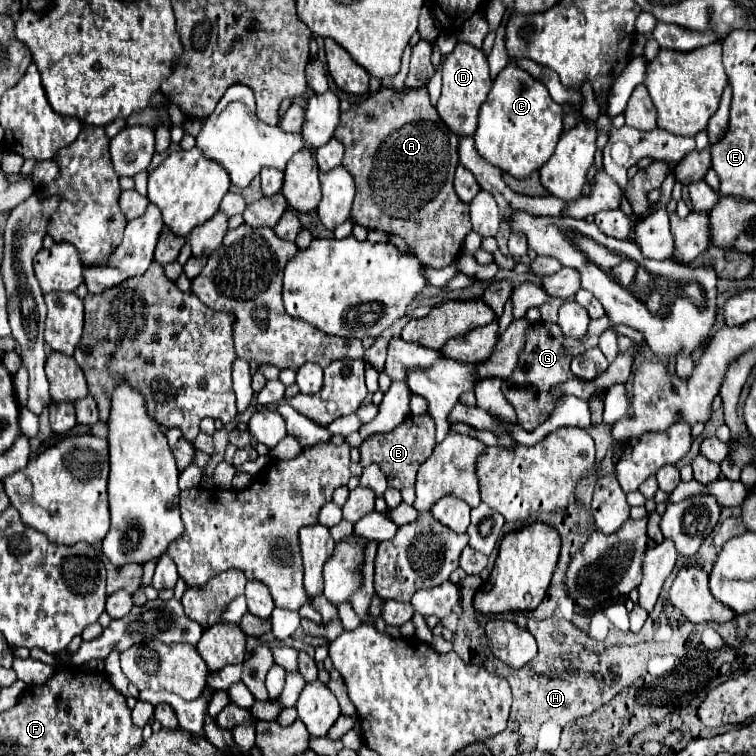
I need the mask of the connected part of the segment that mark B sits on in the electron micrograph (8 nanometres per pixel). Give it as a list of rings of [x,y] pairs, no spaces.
[[[409,416],[395,430],[385,432],[385,434],[373,434],[373,436],[365,438],[363,444],[359,446],[359,452],[361,452],[359,464],[363,468],[367,468],[369,464],[377,464],[383,470],[389,488],[403,490],[403,488],[411,488],[415,484],[415,474],[417,474],[421,462],[431,456],[435,446],[437,446],[437,442],[435,442],[433,418],[431,416]]]

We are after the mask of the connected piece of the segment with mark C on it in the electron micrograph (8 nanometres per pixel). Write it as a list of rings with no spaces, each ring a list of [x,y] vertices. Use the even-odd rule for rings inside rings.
[[[507,64],[501,70],[501,74],[495,78],[487,100],[479,110],[479,126],[473,140],[475,140],[477,152],[487,162],[501,168],[503,172],[509,172],[515,178],[527,178],[533,170],[539,170],[547,162],[547,158],[551,158],[555,144],[561,136],[561,130],[563,130],[563,108],[557,102],[553,102],[543,82],[535,80],[529,72],[517,68],[515,64]]]

